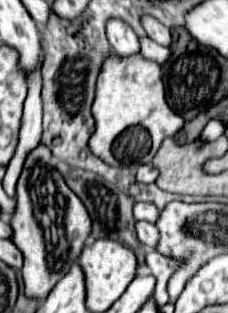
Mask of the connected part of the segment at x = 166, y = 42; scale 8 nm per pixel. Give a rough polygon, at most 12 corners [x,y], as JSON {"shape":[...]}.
{"shape":[[142,17],[142,27],[152,41],[170,47],[172,35],[154,17]]}

